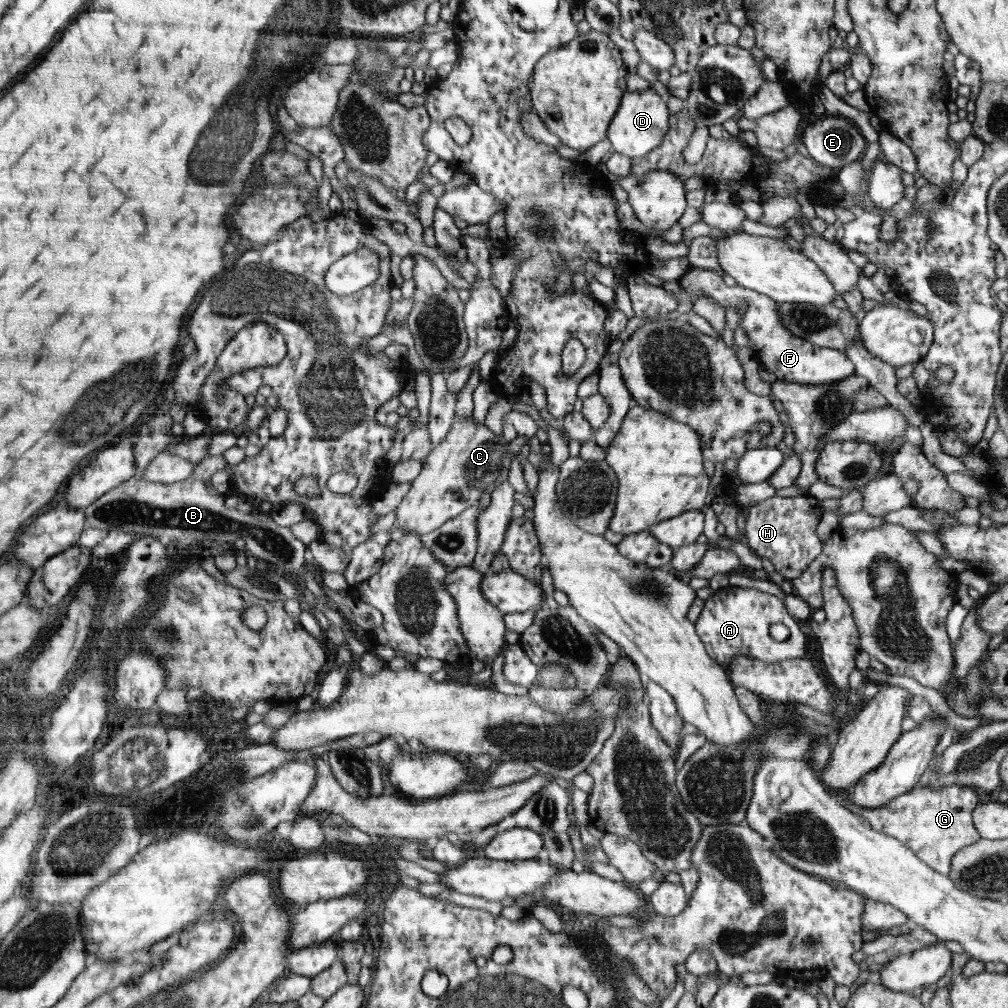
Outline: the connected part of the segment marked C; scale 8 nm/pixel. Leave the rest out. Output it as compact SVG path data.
M472 415L468 419L454 416L452 428L422 462L422 470L396 508L395 533L414 532L421 537L456 518L466 508L480 502L484 494L491 494L502 482L512 478L515 455L504 434L494 434L485 422L477 423Z

